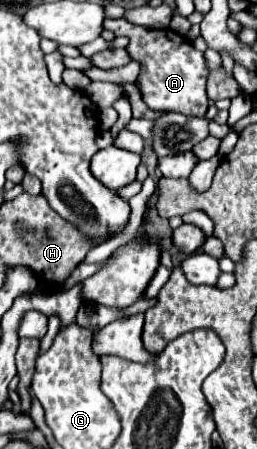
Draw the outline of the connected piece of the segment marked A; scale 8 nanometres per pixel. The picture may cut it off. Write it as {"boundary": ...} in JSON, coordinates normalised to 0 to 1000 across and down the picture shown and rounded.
{"boundary":[[[490,40],[459,45],[405,45],[405,62],[436,67],[451,80],[498,80],[490,116],[521,138],[545,143],[537,165],[537,196],[553,209],[553,223],[576,241],[607,249],[693,249],[724,258],[770,258],[794,263],[809,245],[809,214],[802,214],[802,174],[809,156],[794,147],[794,125],[770,116],[716,80],[693,71],[638,62],[638,67],[591,67],[537,53],[498,49]]]}

